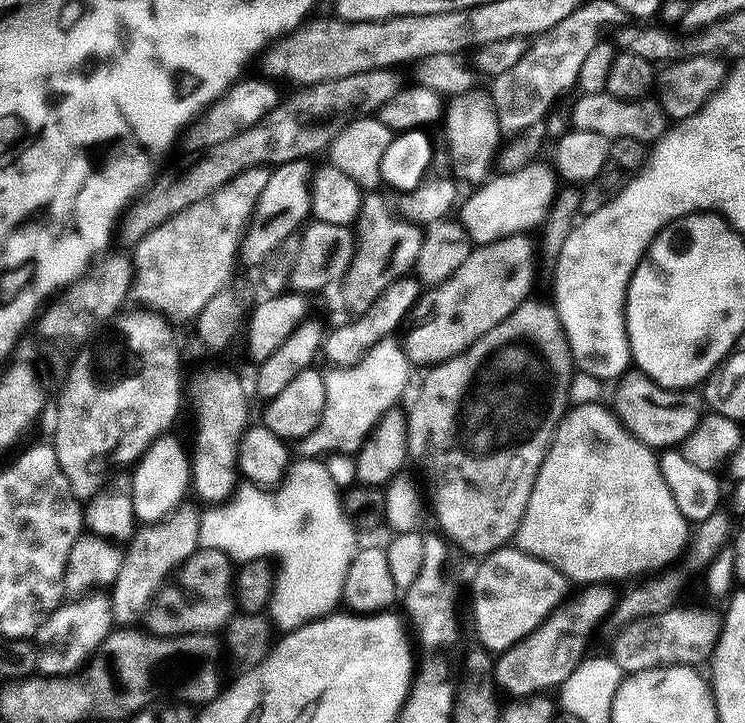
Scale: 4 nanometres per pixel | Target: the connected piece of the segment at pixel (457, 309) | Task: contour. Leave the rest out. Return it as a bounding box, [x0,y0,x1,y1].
[402,234,536,366]

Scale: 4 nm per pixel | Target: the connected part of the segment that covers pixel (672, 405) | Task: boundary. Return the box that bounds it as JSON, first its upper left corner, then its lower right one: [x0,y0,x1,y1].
[616,370,702,450]

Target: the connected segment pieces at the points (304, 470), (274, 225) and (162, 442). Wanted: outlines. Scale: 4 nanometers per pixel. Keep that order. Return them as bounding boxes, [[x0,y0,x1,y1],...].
[[200,458,358,630],[240,159,314,265],[130,434,192,525]]

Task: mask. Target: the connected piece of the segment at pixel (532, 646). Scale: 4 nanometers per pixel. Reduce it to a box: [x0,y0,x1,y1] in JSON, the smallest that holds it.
[494,583,618,698]

